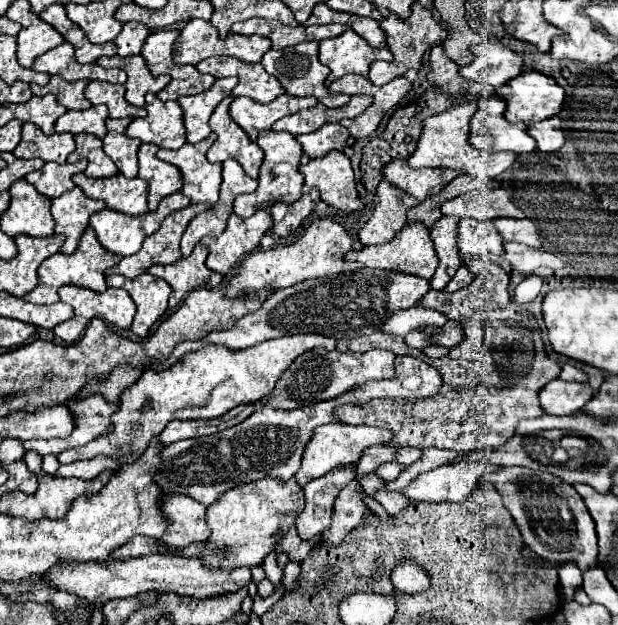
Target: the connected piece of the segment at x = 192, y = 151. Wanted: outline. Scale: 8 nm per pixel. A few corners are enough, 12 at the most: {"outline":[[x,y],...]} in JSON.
{"outline":[[215,134],[177,150],[161,148],[157,158],[181,170],[181,192],[193,204],[215,204],[221,164],[205,152]]}

